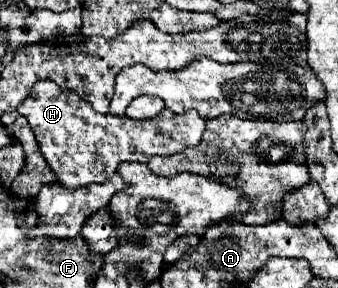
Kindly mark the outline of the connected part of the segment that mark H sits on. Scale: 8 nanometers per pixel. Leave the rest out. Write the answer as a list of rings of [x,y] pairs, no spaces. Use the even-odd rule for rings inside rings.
[[[36,82],[28,98],[18,106],[28,120],[38,146],[50,164],[58,182],[66,188],[82,188],[92,182],[110,178],[122,162],[148,162],[152,156],[172,156],[196,146],[204,134],[204,120],[196,110],[172,114],[162,110],[148,120],[132,120],[128,116],[98,114],[92,106],[70,90],[60,90],[54,82]]]

